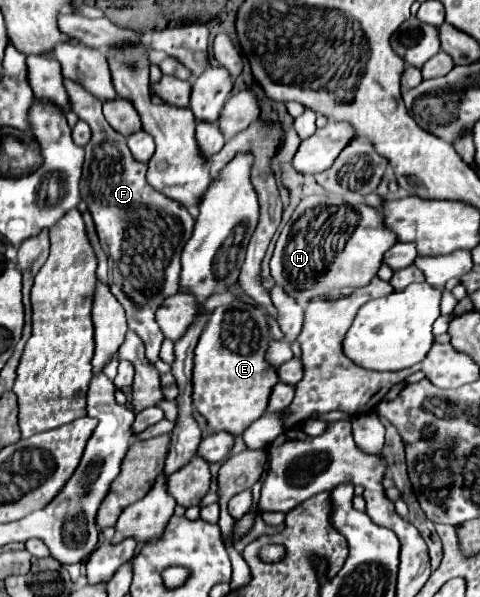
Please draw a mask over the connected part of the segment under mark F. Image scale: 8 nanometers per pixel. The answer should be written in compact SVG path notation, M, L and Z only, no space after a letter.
M68 79L66 89L72 111L92 129L92 139L86 145L80 195L94 219L100 245L108 253L110 289L126 311L128 329L144 341L146 357L154 365L164 339L154 321L154 311L164 297L180 289L180 253L192 237L194 219L184 205L164 197L146 181L146 163L138 163L126 147L126 137L108 125L102 115L102 101Z

